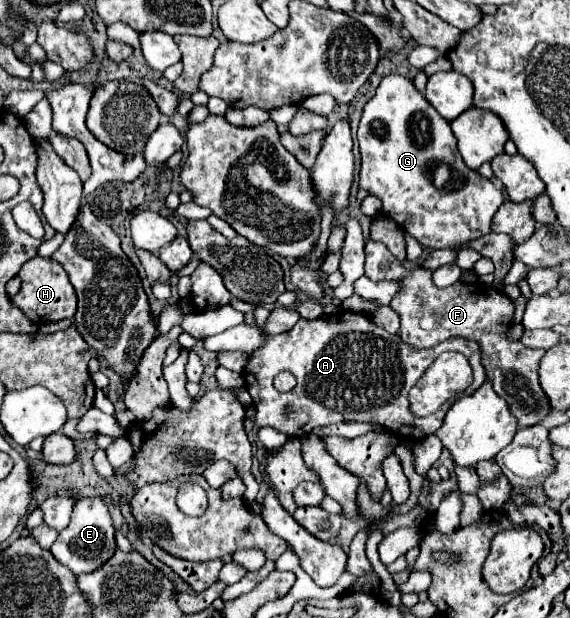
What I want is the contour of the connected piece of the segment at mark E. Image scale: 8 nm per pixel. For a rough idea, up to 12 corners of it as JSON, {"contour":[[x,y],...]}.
{"contour":[[78,500],[52,554],[74,574],[114,554],[108,508]]}

